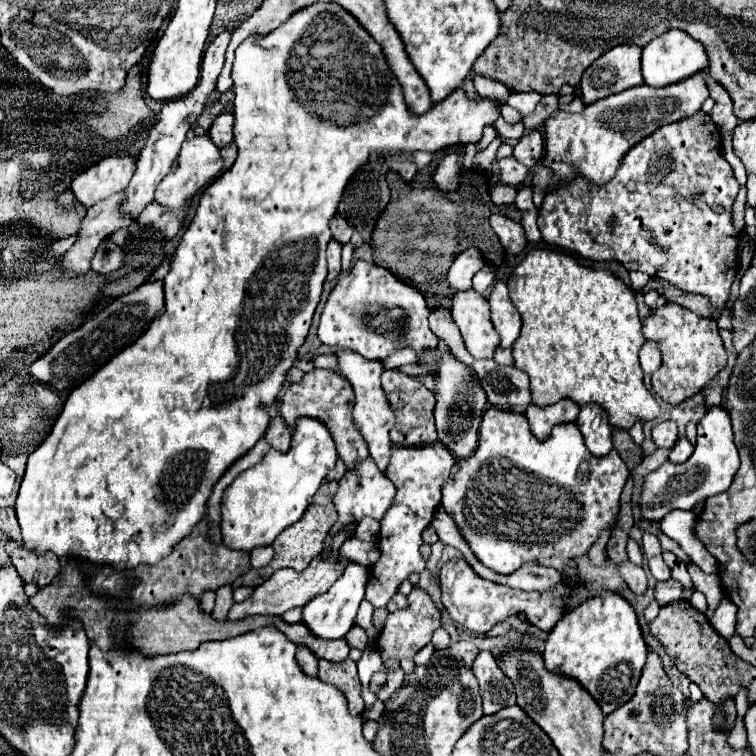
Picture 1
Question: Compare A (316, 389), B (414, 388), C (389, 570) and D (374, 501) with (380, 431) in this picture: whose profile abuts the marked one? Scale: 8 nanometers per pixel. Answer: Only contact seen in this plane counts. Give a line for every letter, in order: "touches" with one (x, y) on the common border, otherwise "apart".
A: touches (352, 413)
B: touches (389, 406)
C: touches (389, 459)
D: touches (376, 464)

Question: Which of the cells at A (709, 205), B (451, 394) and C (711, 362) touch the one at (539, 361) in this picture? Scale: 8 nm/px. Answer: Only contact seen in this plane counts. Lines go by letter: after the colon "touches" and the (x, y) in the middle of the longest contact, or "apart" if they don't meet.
A: touches (560, 250)
B: apart
C: touches (642, 332)

